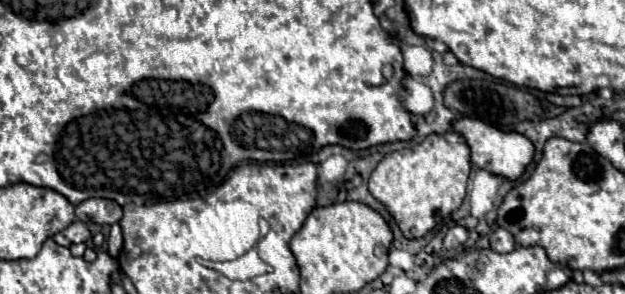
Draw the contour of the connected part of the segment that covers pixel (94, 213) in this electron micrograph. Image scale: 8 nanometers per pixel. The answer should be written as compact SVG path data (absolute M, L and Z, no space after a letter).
M87 199L75 207L75 213L83 223L93 221L99 225L111 225L123 217L123 209L111 199Z

